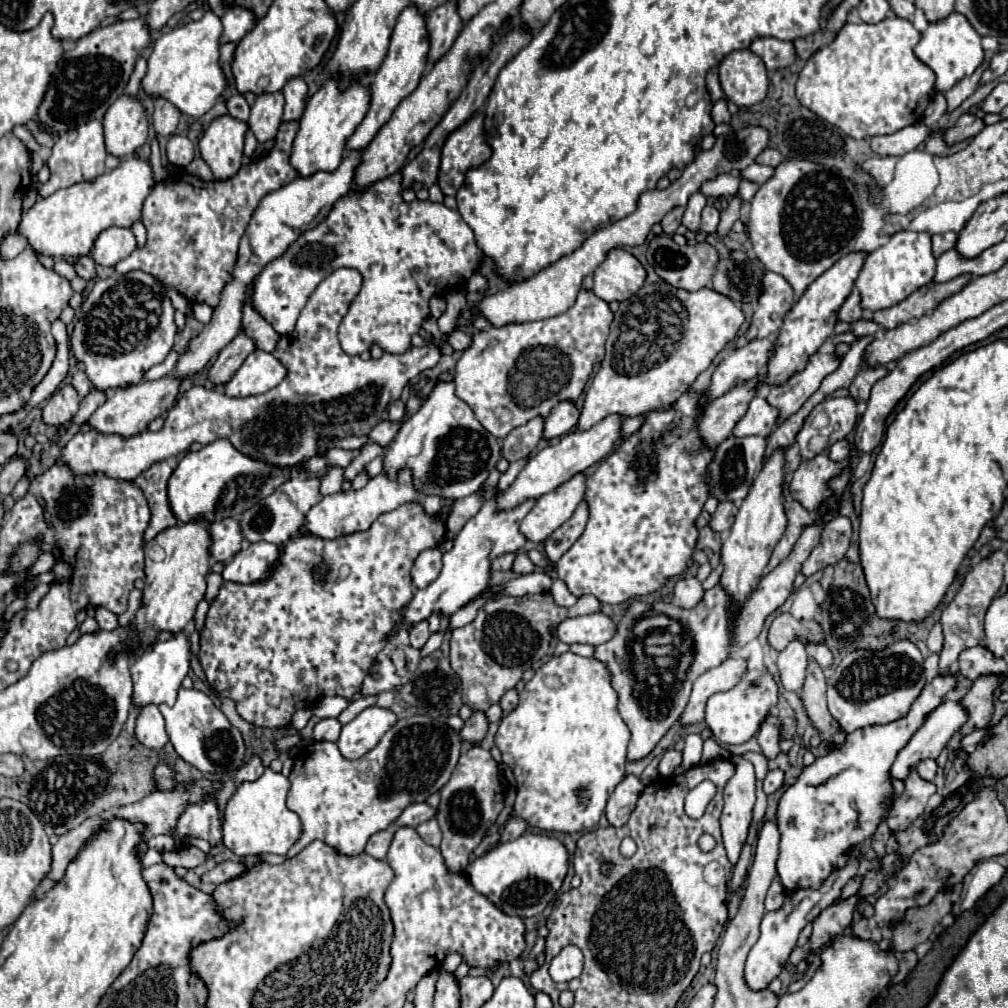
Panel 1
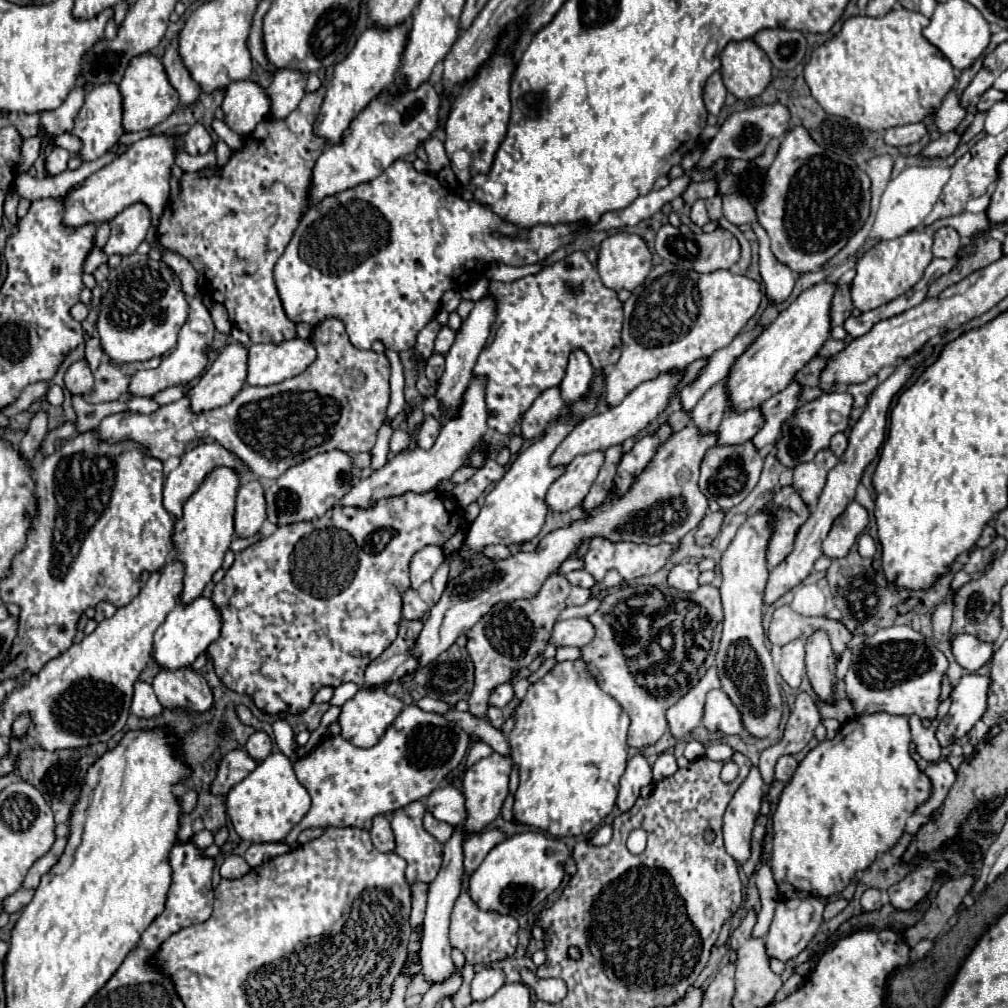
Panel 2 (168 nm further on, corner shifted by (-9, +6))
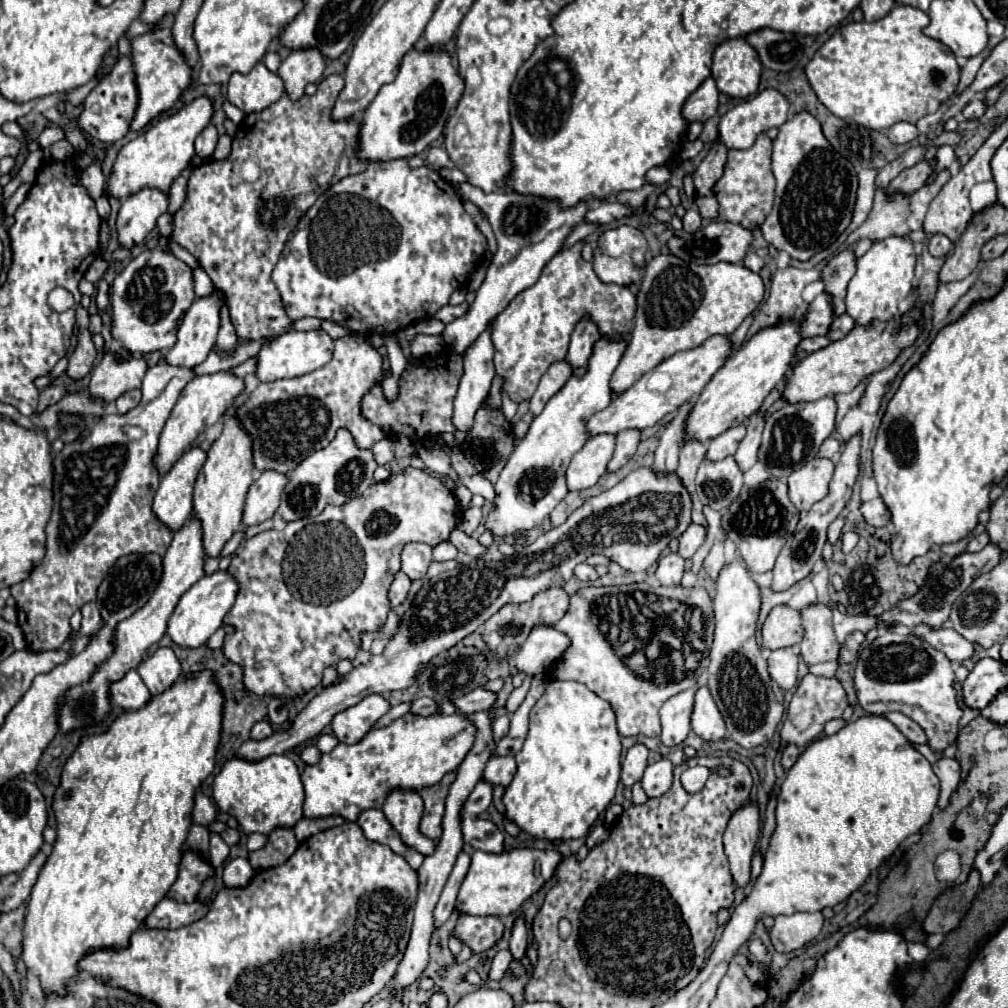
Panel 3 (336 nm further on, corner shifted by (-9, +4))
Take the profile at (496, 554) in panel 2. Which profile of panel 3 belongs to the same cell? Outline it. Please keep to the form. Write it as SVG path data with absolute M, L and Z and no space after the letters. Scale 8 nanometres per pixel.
M455 529L455 533L451 533L449 541L451 541L459 551L463 551L463 553L467 553L467 555L471 555L471 557L481 557L481 555L487 551L485 545L481 545L477 539L465 535L465 533L459 531L459 529Z

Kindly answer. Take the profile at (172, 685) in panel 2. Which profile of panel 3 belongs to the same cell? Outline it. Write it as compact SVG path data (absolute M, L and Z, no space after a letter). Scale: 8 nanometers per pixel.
M157 649L151 653L151 657L141 661L137 671L149 687L151 695L161 695L181 677L181 665L169 649Z

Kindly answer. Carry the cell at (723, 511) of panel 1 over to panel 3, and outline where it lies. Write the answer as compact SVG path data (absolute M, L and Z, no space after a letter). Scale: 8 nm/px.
M693 523L693 525L681 535L679 555L681 555L683 559L691 559L691 557L695 555L695 551L703 545L705 537L707 537L707 527Z

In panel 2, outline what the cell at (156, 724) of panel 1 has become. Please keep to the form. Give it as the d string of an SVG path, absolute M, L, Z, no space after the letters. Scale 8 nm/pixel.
M135 681L133 687L133 703L131 703L131 713L137 717L157 717L161 715L161 705L153 693L153 687L145 681Z

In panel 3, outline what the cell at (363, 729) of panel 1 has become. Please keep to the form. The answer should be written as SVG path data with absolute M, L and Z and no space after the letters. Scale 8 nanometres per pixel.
M383 695L365 697L361 703L337 713L331 721L333 733L341 743L359 743L373 725L391 709L391 703Z

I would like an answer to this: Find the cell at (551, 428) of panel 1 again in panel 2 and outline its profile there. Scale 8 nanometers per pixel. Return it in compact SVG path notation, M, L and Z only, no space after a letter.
M573 351L569 355L569 365L567 365L563 383L559 385L565 403L573 403L573 401L581 399L589 391L591 379L593 379L593 367L591 367L587 353Z

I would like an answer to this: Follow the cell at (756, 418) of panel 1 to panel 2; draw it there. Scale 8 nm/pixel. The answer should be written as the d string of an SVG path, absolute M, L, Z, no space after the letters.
M749 409L743 415L729 413L723 417L723 423L717 431L717 445L739 445L751 439L763 425L759 409Z

